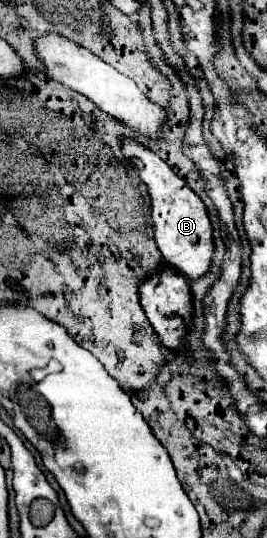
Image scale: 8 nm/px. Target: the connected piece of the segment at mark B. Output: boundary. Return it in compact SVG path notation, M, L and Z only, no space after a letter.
M121 138L121 150L127 162L133 164L137 176L147 184L151 196L151 220L155 242L163 258L181 270L187 278L199 278L207 272L213 256L213 228L203 200L181 180L155 152L133 138Z

